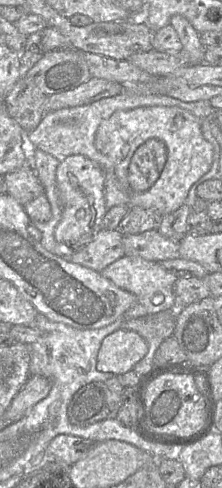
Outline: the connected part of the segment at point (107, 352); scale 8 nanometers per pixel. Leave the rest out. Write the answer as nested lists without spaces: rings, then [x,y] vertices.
[[[119,329],[107,335],[100,346],[97,370],[123,375],[135,367],[148,352],[146,341],[135,331]]]

